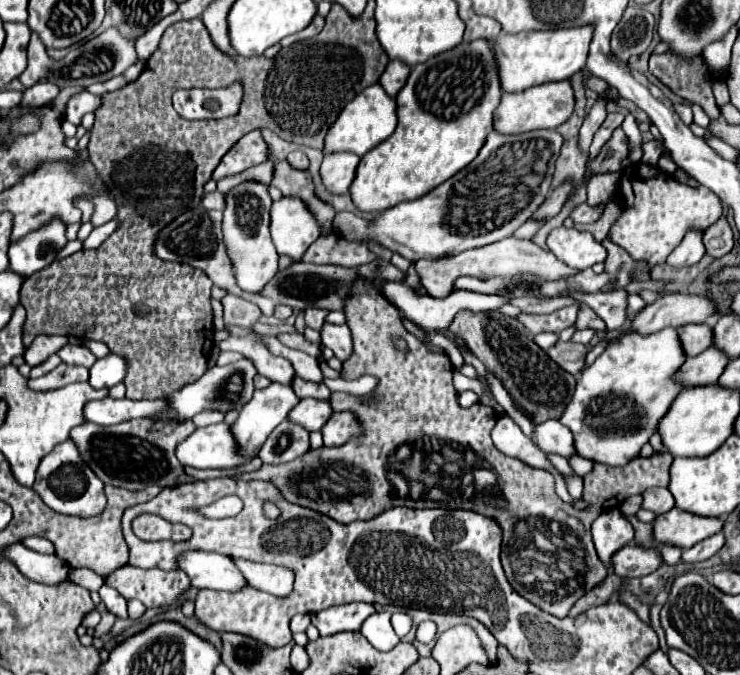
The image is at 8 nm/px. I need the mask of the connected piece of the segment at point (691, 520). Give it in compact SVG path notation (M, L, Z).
M672 508L670 512L656 518L654 540L680 548L690 548L696 542L720 532L722 526L722 518L698 518L698 514L690 514L682 508Z

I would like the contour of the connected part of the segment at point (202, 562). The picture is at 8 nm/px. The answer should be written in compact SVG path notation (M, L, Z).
M214 552L182 554L180 570L184 570L190 576L192 586L198 590L208 588L208 590L238 592L248 584L230 558Z

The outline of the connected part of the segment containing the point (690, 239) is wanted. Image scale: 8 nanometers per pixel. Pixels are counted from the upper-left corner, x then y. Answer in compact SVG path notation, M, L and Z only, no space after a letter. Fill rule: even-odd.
M690 232L686 234L686 238L682 240L682 244L678 248L674 248L674 252L668 256L668 264L674 268L682 268L682 266L694 266L702 260L704 256L704 244L702 244L702 234L698 232Z

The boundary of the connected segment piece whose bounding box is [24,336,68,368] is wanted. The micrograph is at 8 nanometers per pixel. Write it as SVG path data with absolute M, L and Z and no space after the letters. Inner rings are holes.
M42 336L42 338L36 338L34 344L26 350L24 354L24 360L30 368L38 366L42 360L46 360L50 354L58 352L64 344L68 342L66 336Z

